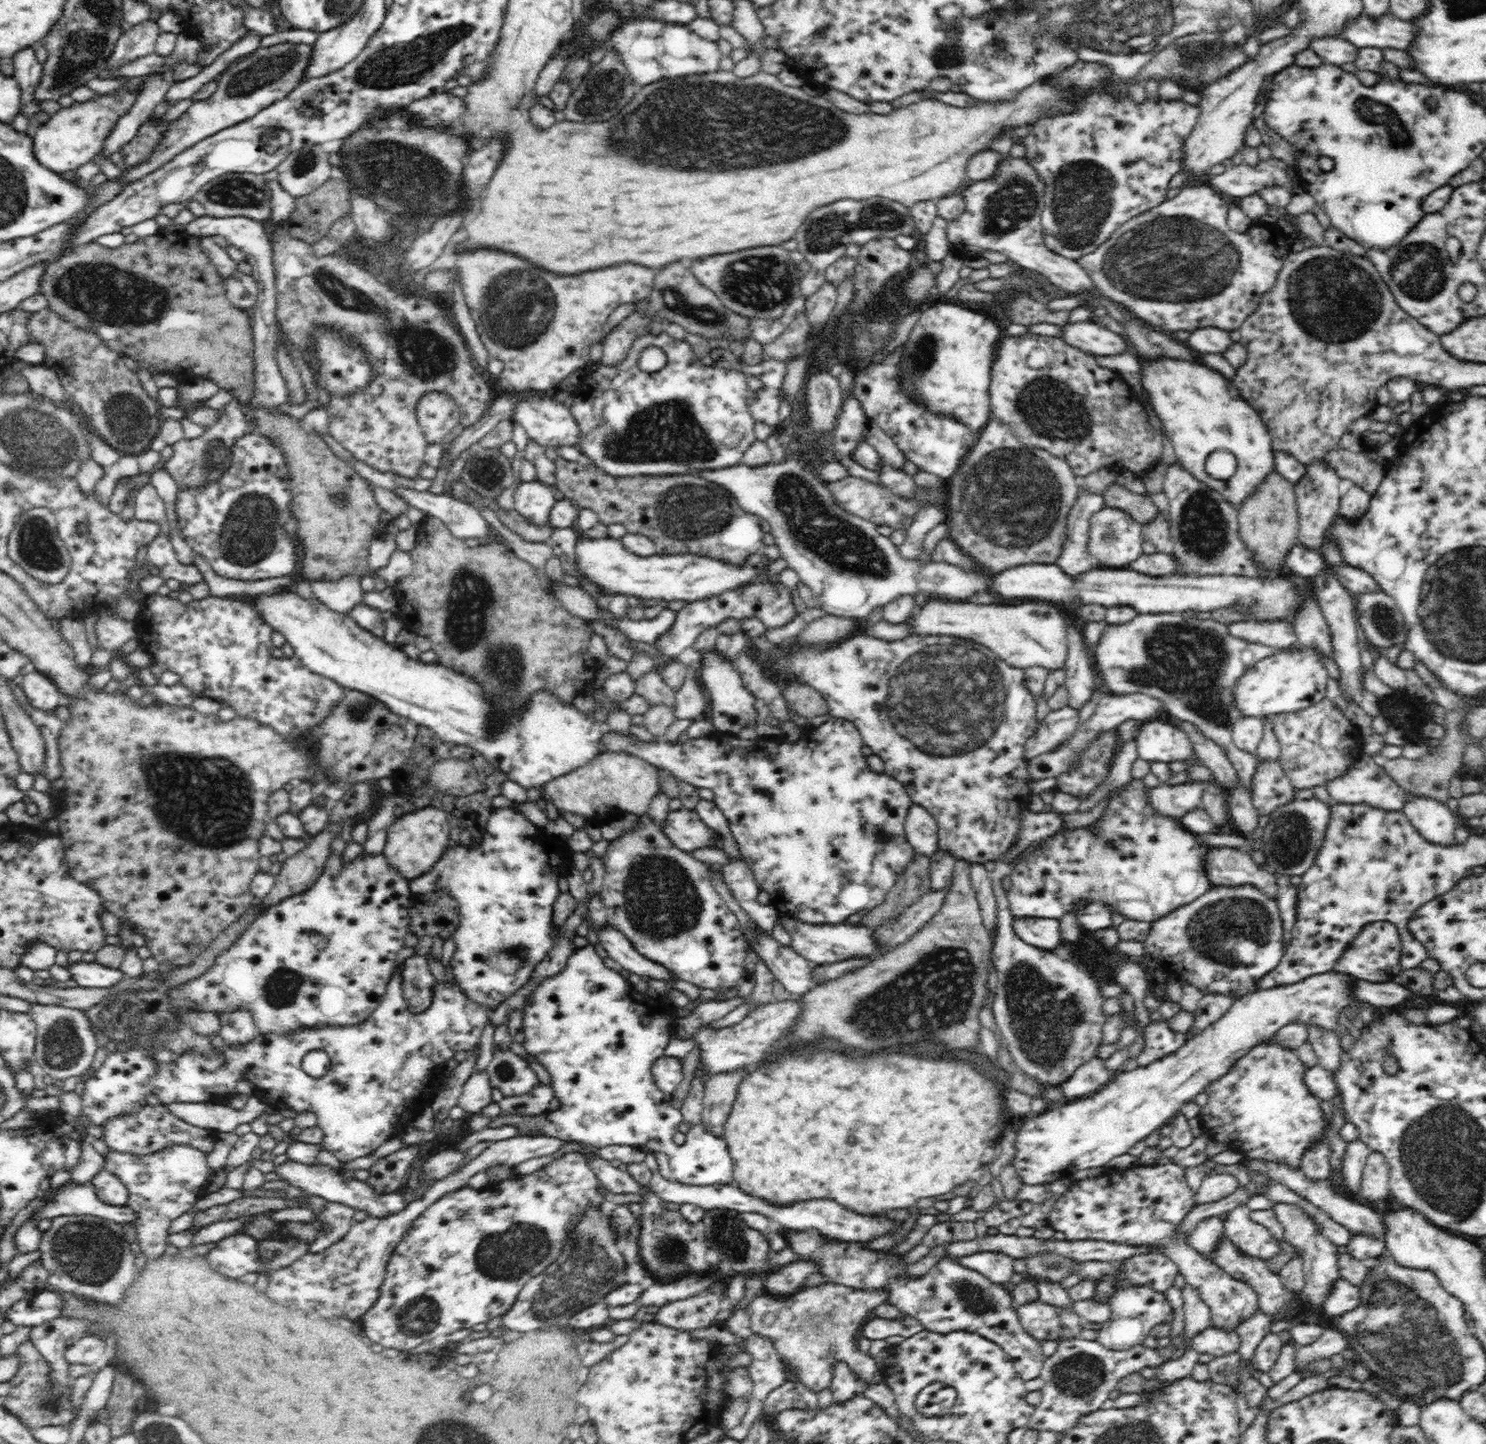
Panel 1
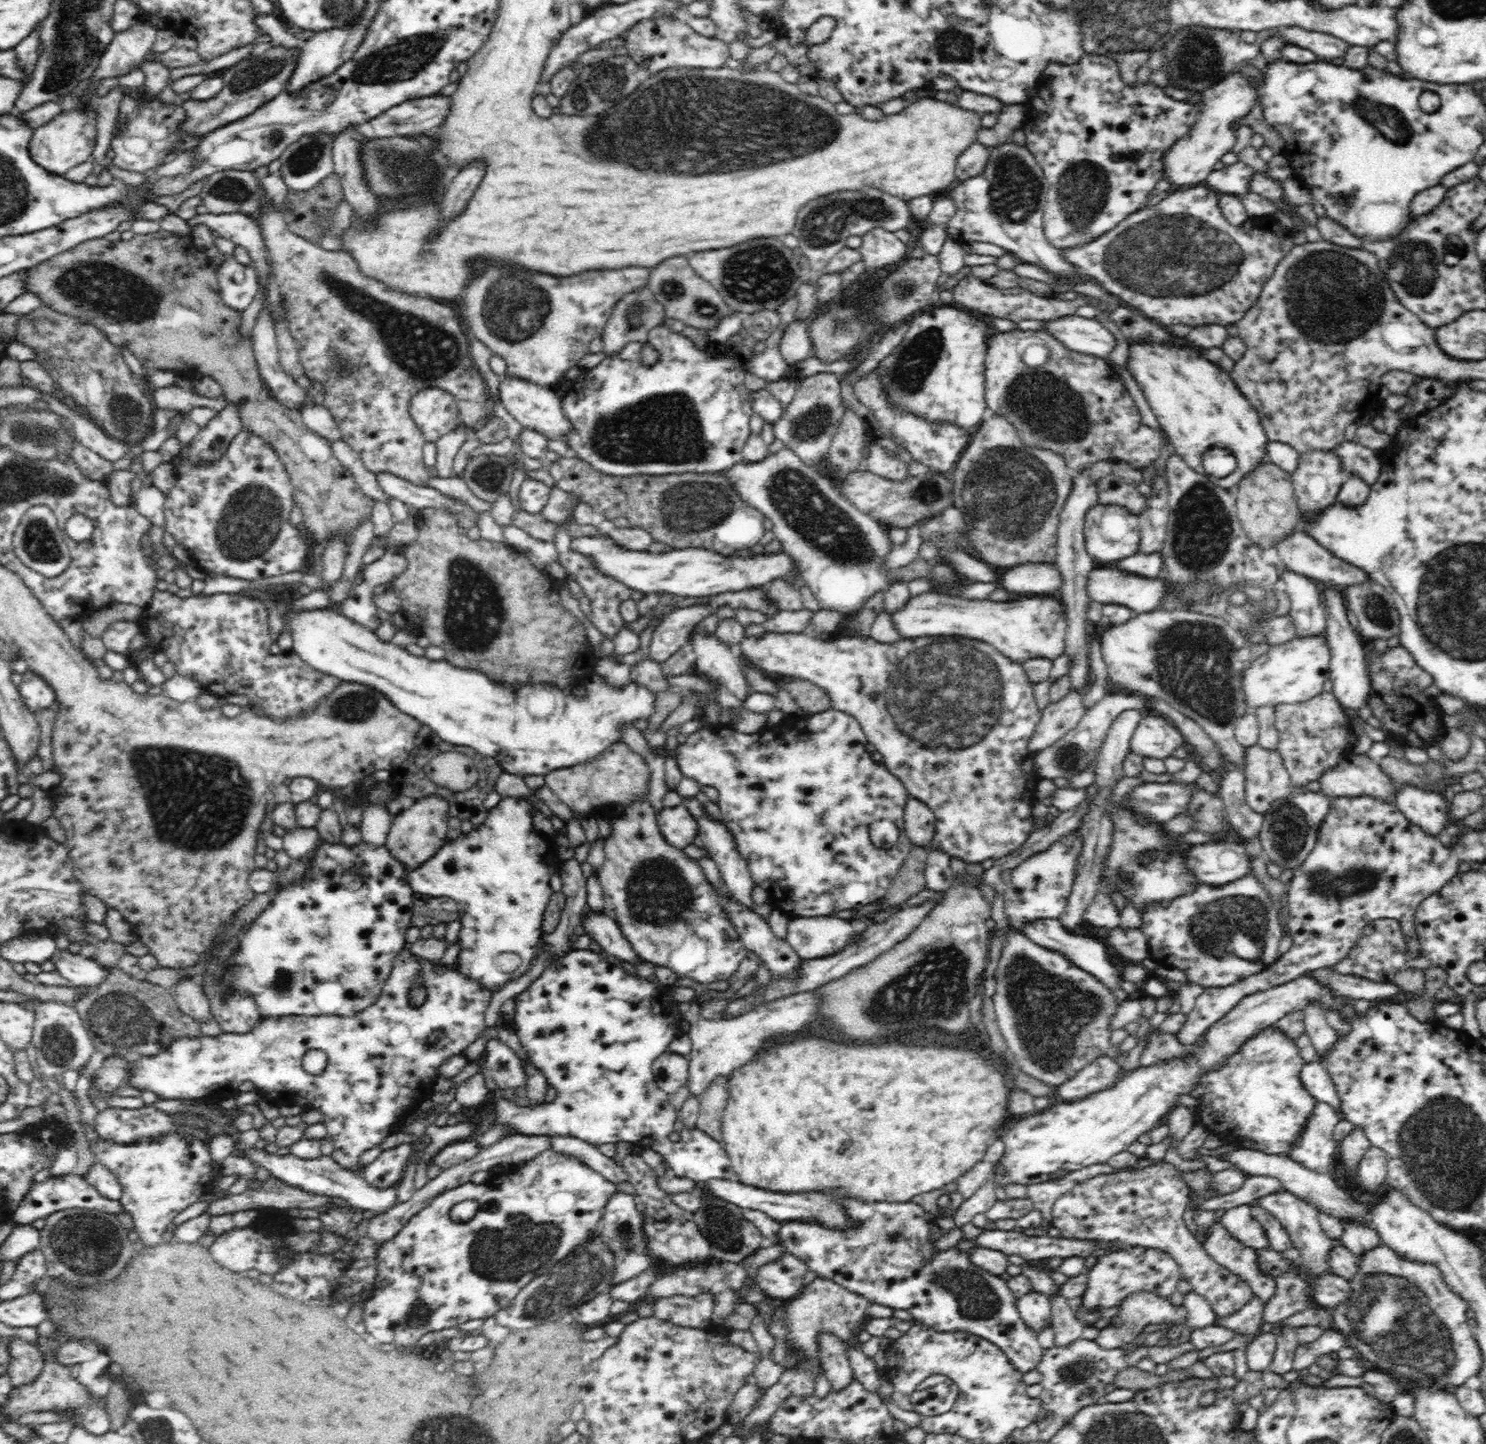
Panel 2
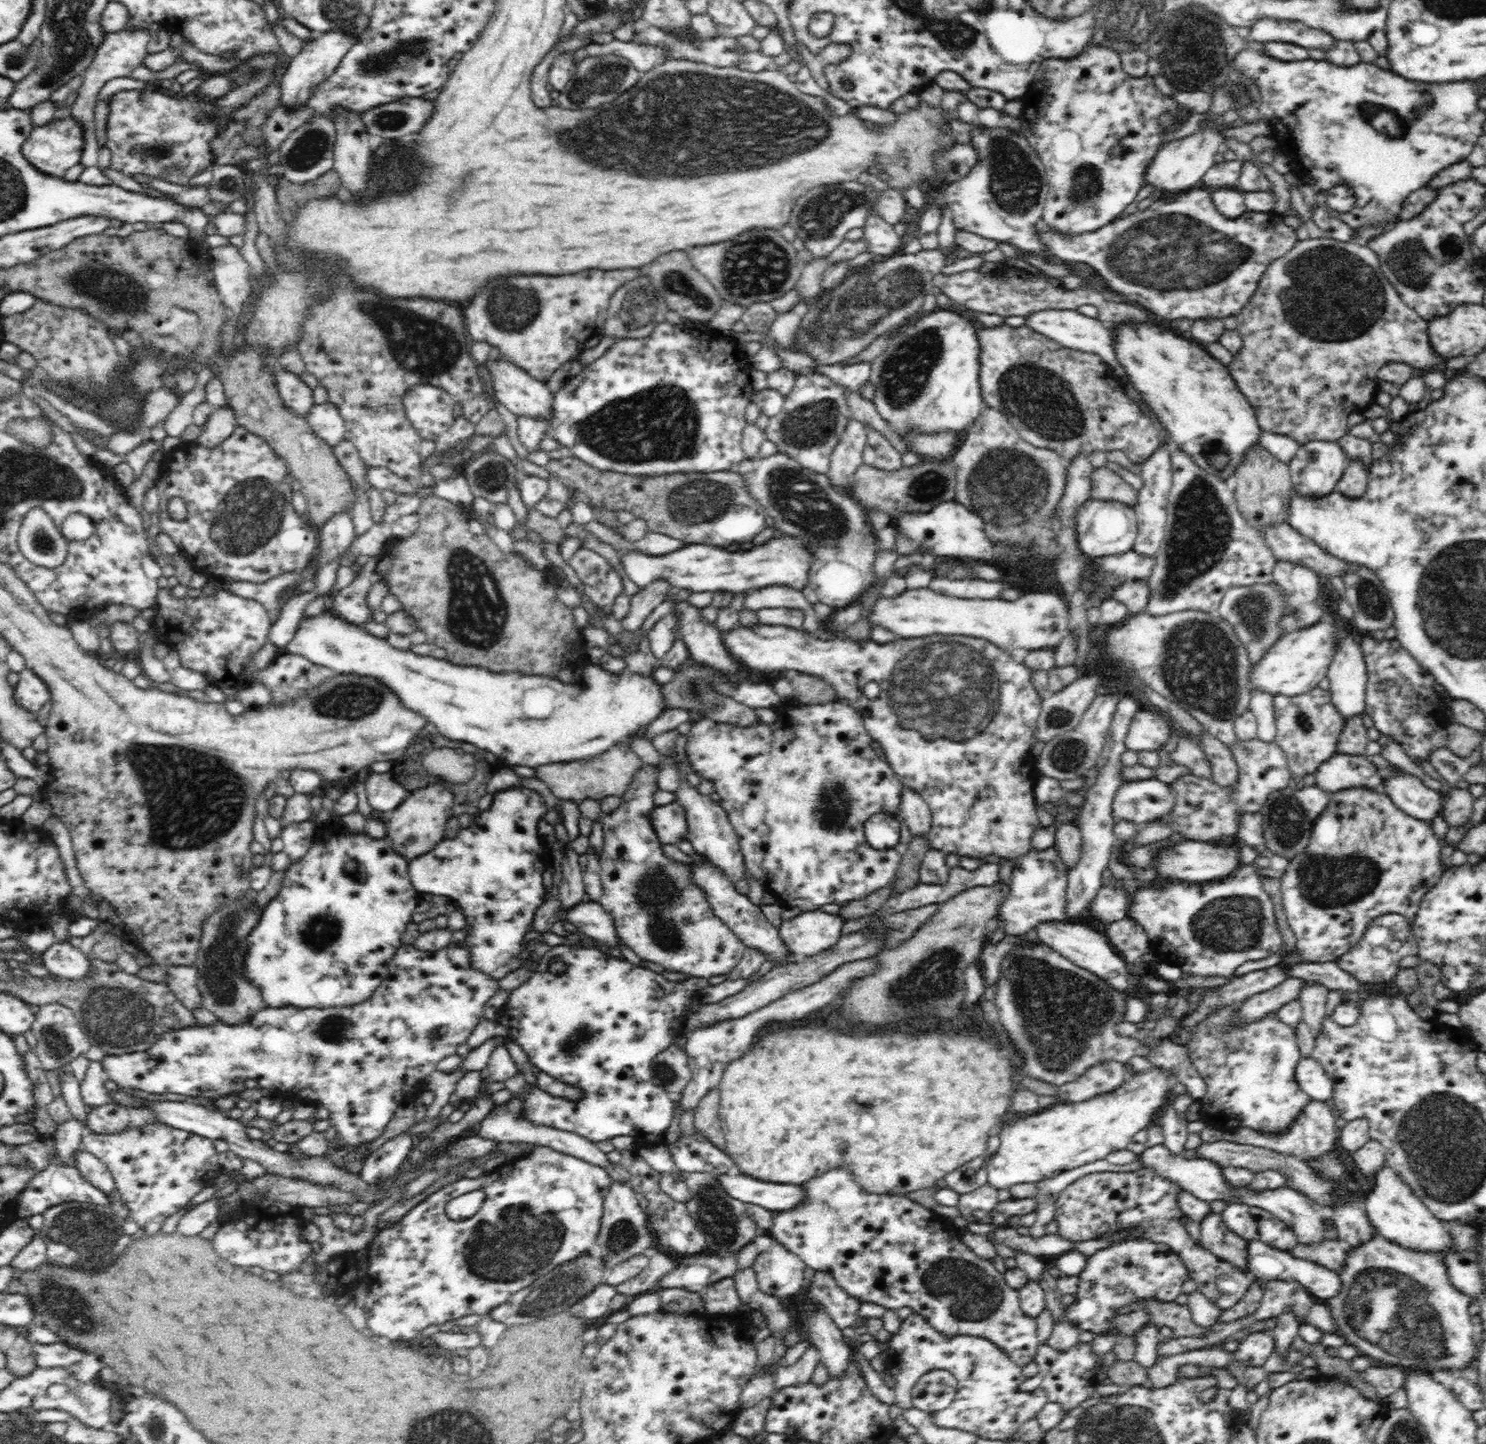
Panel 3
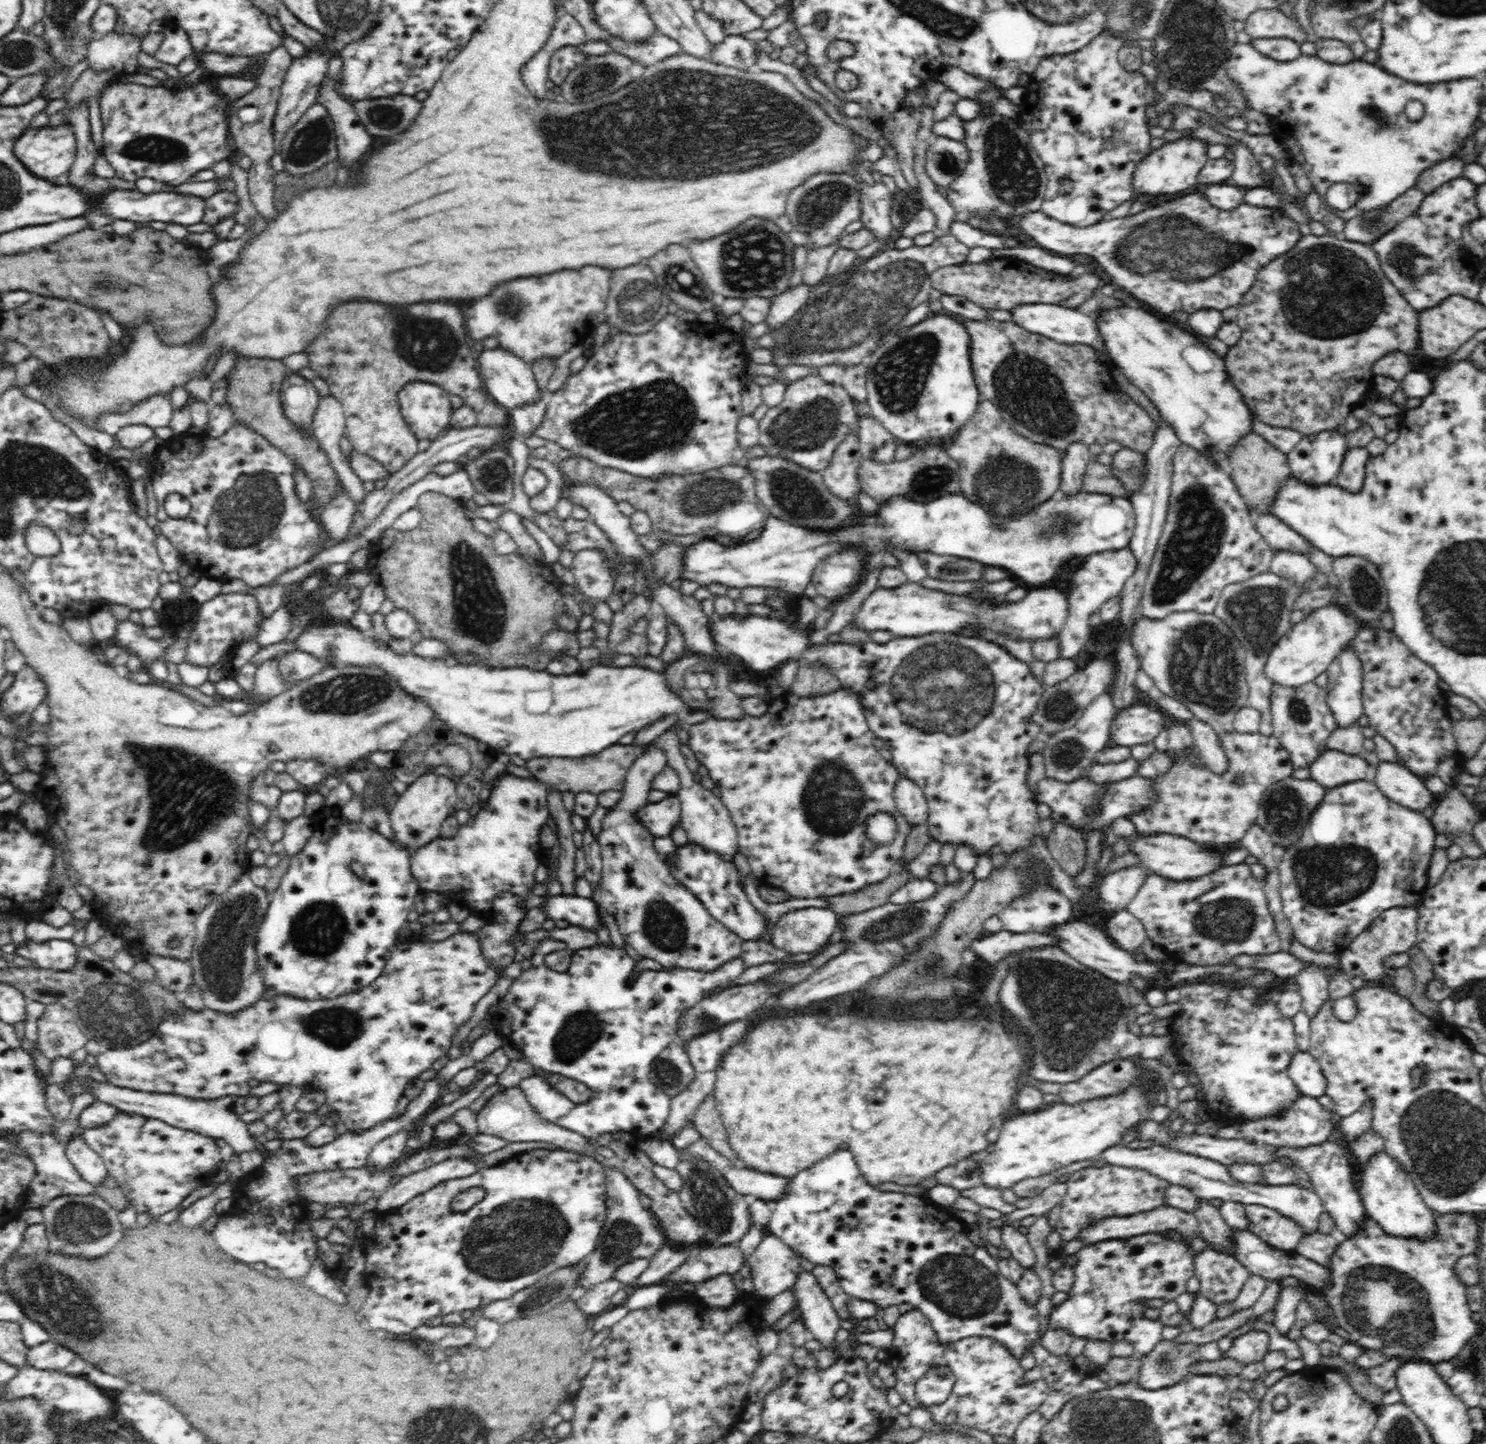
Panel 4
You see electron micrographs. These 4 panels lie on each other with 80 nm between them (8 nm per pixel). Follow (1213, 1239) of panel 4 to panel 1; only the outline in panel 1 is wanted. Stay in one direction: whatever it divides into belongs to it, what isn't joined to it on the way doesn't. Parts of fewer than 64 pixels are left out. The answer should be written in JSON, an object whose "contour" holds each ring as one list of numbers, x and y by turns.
{"contour":[[1227,1236,1220,1238,1212,1261,1230,1276,1252,1286,1258,1293,1259,1308,1268,1316,1280,1312,1296,1296,1284,1287,1279,1275,1274,1274,1264,1260,1242,1254]]}

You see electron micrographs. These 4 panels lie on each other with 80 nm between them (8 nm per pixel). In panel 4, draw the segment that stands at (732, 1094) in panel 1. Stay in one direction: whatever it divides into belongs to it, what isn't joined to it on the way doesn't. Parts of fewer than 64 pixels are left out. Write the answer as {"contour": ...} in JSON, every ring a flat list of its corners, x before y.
{"contour":[[708,1095,694,1113,692,1124,704,1138,707,1138,709,1145,714,1150,730,1160,736,1159,736,1153,731,1149,725,1126,719,1114,714,1095]]}

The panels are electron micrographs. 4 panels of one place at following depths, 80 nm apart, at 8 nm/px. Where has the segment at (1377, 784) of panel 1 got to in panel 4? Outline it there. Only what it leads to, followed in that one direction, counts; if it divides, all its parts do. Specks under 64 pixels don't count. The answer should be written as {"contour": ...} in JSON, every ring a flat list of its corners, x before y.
{"contour":[[1325,749,1309,766,1310,776,1325,788,1336,788,1356,780,1374,780,1374,770,1359,755]]}

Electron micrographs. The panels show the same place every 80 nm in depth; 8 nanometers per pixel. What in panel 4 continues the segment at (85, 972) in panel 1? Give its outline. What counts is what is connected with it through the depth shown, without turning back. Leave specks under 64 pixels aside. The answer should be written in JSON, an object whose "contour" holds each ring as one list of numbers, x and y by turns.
{"contour":[[27,939,24,945,16,948,16,955,33,961,38,964,39,968,70,970,79,960,77,946,68,940,55,939,44,943,34,943]]}

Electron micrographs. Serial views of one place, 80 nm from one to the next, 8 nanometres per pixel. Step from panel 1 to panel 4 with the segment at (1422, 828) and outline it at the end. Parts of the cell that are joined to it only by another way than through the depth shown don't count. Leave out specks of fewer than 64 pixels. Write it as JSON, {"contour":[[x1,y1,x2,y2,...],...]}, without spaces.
{"contour":[[1382,761,1374,770,1375,785,1390,799,1422,813,1434,804,1433,793,1408,767]]}

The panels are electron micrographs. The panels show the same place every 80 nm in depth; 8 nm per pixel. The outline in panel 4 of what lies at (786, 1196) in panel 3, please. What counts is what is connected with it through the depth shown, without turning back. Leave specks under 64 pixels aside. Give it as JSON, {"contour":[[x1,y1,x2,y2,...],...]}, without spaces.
{"contour":[[733,1167,724,1172,724,1178,728,1184,738,1193,744,1196,752,1194,758,1201,764,1201,770,1205,774,1200,780,1200,784,1196,788,1178,777,1174,766,1174,753,1168,736,1169]]}

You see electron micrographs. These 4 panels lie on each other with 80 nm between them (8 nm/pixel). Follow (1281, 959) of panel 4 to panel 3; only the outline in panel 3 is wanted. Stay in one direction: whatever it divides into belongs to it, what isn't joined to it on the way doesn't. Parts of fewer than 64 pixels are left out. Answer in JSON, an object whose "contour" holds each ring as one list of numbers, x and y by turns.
{"contour":[[1335,961,1322,962,1322,964,1300,962,1300,964,1294,964,1294,966,1286,966,1286,975,1302,980,1311,980,1311,982,1319,982,1329,991,1344,990,1357,993,1362,990,1362,983,1356,980,1356,977,1340,969]]}

